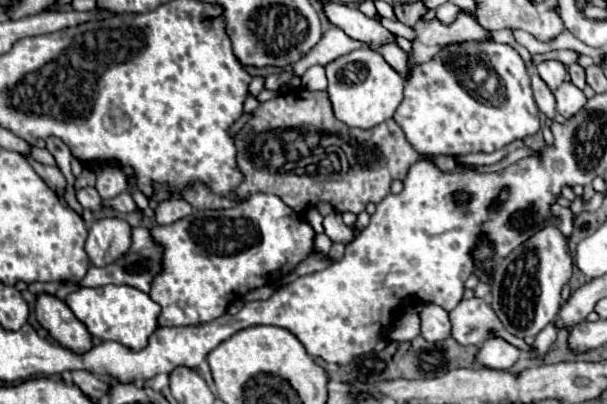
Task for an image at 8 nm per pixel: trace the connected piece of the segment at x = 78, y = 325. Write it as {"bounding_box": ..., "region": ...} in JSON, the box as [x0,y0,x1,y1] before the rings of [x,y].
{"bounding_box":[36,294,92,354],"region":[[[40,294],[36,302],[36,318],[48,334],[60,342],[60,346],[68,346],[68,350],[76,350],[76,354],[84,354],[84,350],[92,350],[92,334],[88,328],[72,314],[72,310],[50,294]]]}

